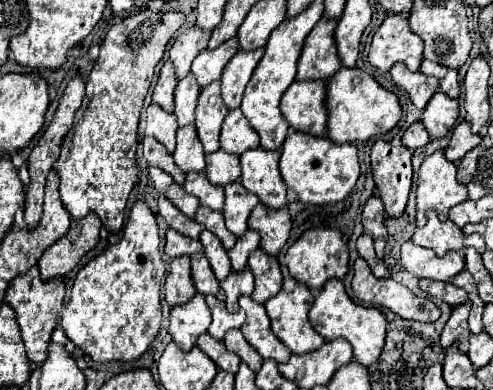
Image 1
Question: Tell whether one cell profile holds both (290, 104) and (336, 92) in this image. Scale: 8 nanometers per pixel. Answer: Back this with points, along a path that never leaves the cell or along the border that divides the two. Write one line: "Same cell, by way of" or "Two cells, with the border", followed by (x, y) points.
Two cells, with the border (326, 136), (328, 123), (328, 109), (326, 106), (326, 96), (327, 87), (330, 79)

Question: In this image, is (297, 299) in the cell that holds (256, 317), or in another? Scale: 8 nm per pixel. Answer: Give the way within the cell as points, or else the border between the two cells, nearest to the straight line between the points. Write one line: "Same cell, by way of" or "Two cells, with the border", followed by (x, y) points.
Two cells, with the border (264, 304), (267, 315), (271, 320), (271, 329), (273, 330), (273, 333), (289, 348), (289, 351), (292, 354)

